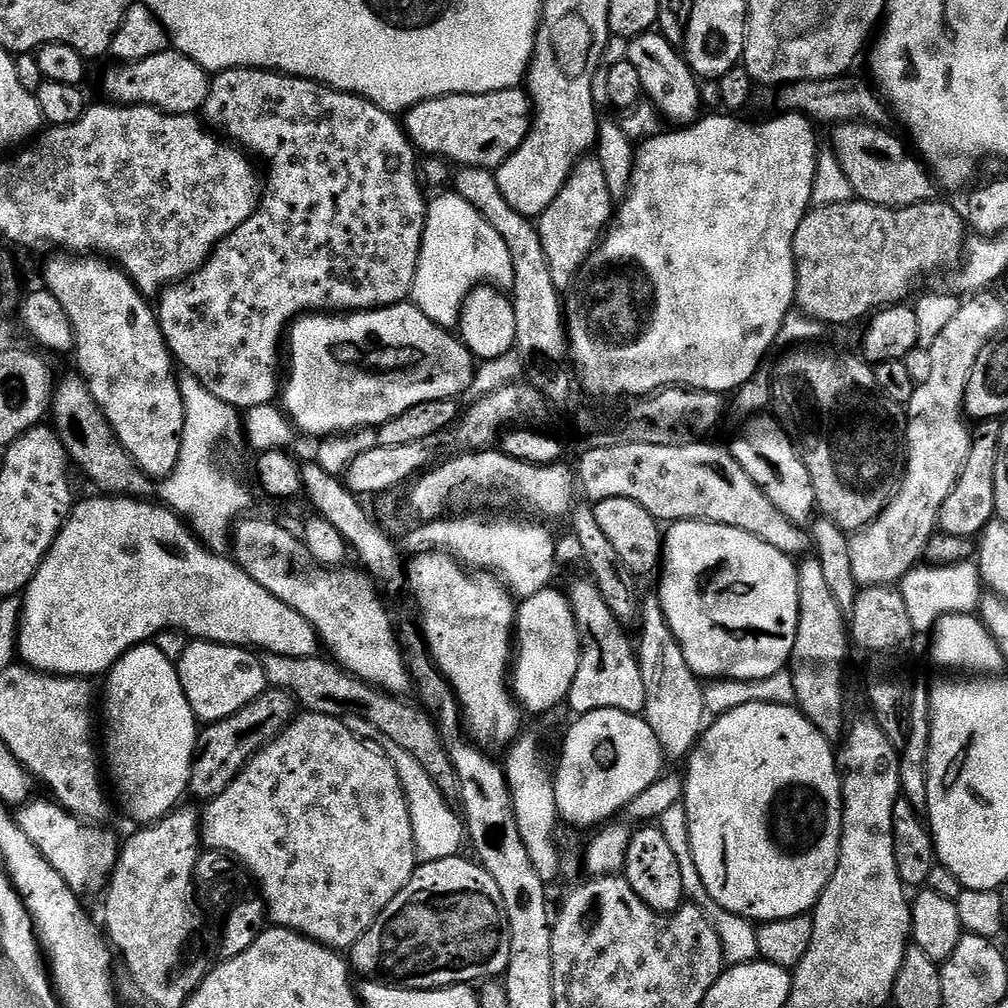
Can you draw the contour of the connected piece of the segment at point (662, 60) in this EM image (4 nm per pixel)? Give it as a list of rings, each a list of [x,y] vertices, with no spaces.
[[[653,30],[628,41],[626,58],[630,66],[638,70],[638,78],[642,78],[644,96],[651,101],[665,121],[673,120],[676,123],[673,125],[687,126],[701,115],[701,81],[688,67],[688,61],[678,51],[677,45],[672,44],[665,36],[661,36],[659,31]]]

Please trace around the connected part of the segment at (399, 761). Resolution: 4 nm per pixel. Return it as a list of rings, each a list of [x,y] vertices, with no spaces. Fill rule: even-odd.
[[[380,736],[378,742],[385,756],[391,760],[394,770],[398,774],[398,782],[406,794],[406,802],[410,810],[410,822],[414,830],[414,846],[420,864],[438,862],[442,858],[461,855],[460,836],[462,840],[462,820],[457,809],[451,808],[449,797],[443,796],[438,786],[426,774],[418,762],[402,746],[390,742],[390,738]],[[456,811],[456,812],[455,812]]]

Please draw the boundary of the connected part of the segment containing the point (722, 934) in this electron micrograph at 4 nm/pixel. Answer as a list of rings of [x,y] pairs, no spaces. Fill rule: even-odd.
[[[683,803],[670,806],[670,810],[666,810],[666,814],[660,816],[658,827],[662,830],[662,834],[666,834],[666,843],[673,848],[674,854],[678,854],[678,866],[682,870],[682,886],[684,887],[685,897],[691,903],[700,905],[707,912],[709,920],[712,921],[714,930],[722,942],[725,965],[749,964],[752,960],[757,959],[760,951],[758,950],[758,938],[756,937],[756,928],[754,927],[753,921],[743,920],[740,916],[730,914],[725,908],[718,907],[708,896],[708,891],[702,882],[702,878],[698,874],[698,866],[694,862],[692,851],[690,850],[688,809],[684,807]]]

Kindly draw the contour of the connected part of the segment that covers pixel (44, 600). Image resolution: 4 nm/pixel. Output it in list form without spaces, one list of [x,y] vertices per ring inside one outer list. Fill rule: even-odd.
[[[96,494],[93,500],[84,500],[73,507],[64,523],[63,530],[58,534],[54,546],[46,554],[38,574],[28,583],[28,587],[22,596],[22,611],[20,613],[20,642],[18,645],[18,656],[27,667],[34,668],[38,672],[46,672],[50,676],[75,676],[77,678],[103,677],[111,672],[122,657],[139,644],[147,644],[155,641],[159,632],[167,628],[181,628],[189,632],[189,637],[198,640],[211,640],[214,644],[234,644],[247,646],[252,650],[259,650],[264,654],[273,656],[289,656],[290,658],[302,658],[303,656],[316,656],[321,651],[320,637],[317,636],[314,626],[298,614],[286,602],[274,598],[270,590],[262,590],[258,582],[235,559],[224,554],[209,552],[199,539],[194,535],[191,527],[172,509],[164,507],[163,503],[155,502],[148,498],[137,498],[135,496],[109,496],[107,494]]]

